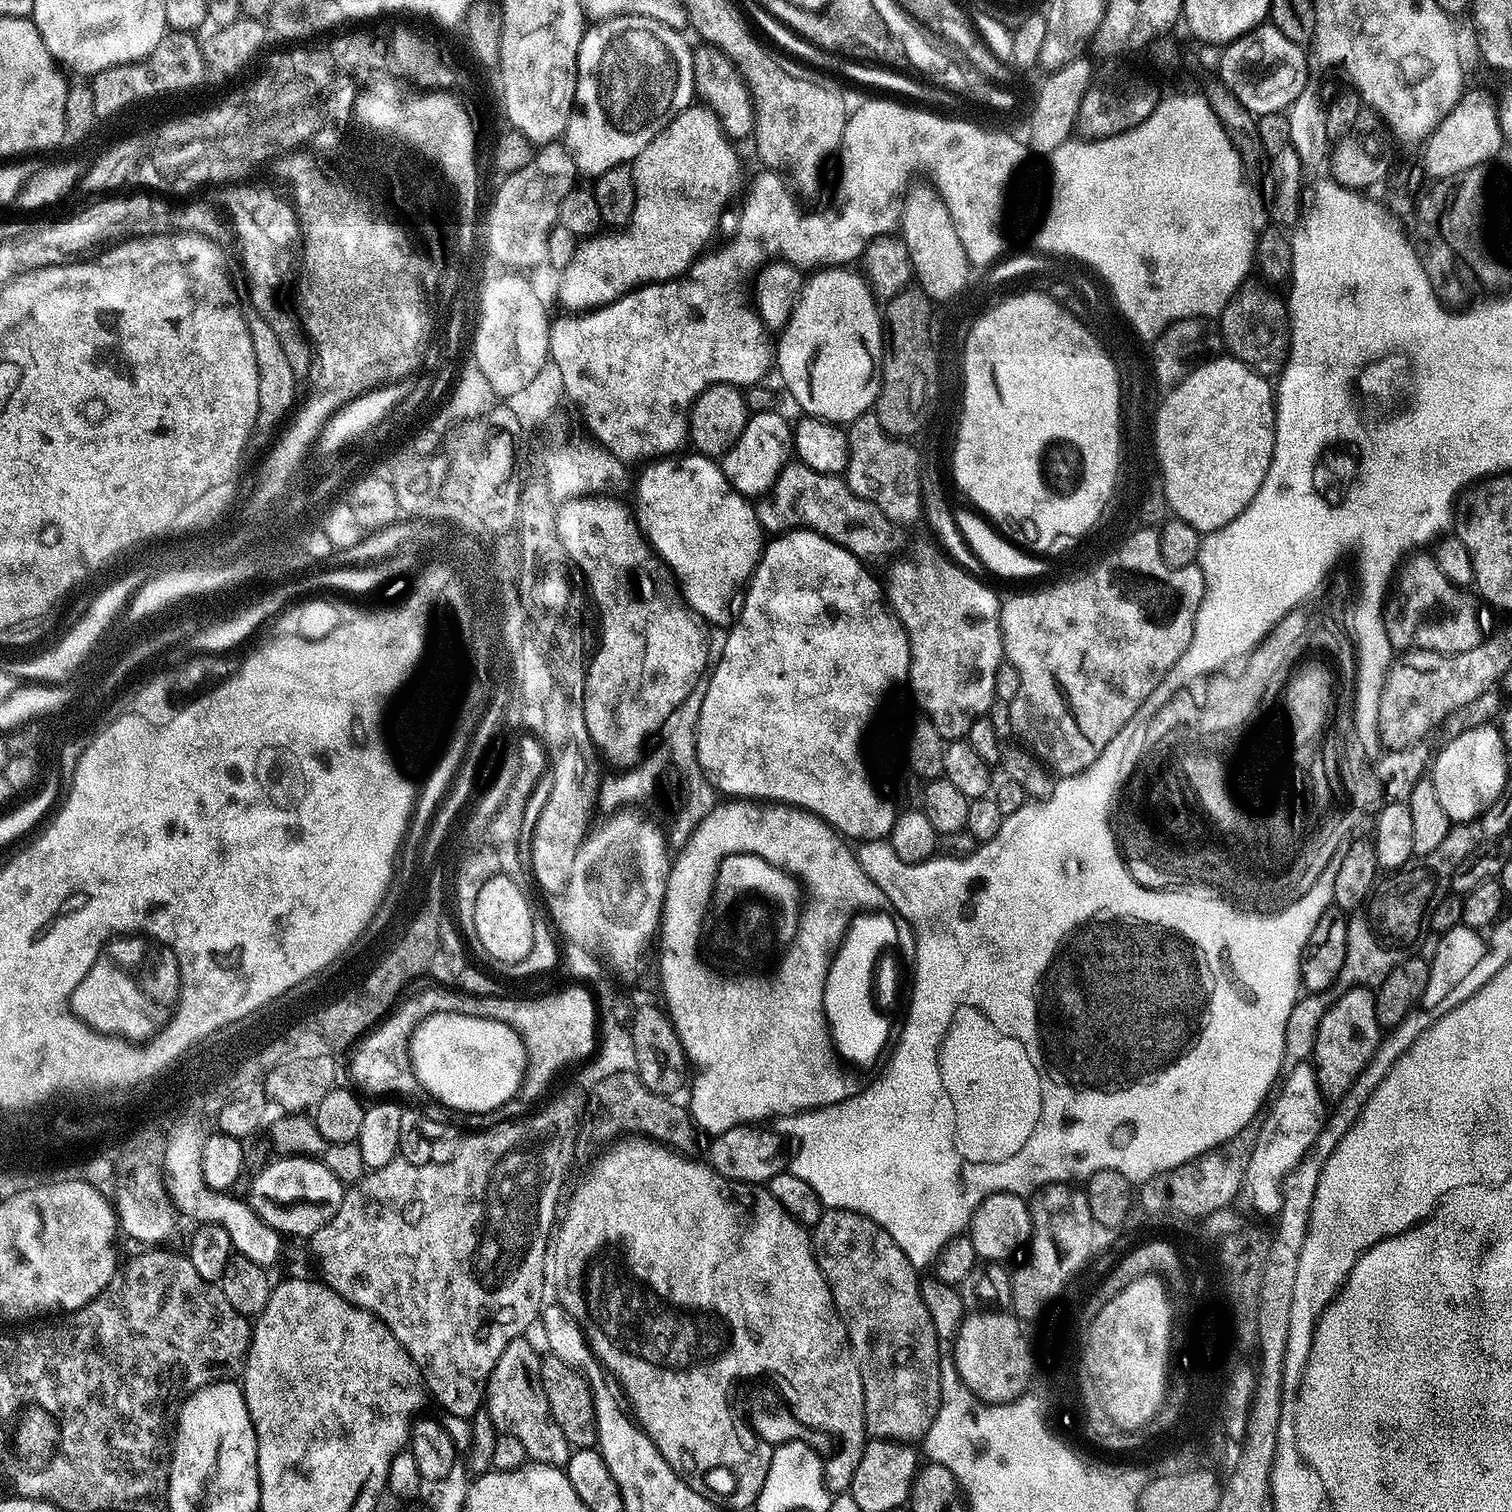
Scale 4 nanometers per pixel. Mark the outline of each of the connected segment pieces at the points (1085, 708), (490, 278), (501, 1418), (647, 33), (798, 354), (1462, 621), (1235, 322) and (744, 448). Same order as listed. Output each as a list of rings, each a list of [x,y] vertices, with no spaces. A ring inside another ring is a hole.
[[[1140,532],[1140,536],[1132,536],[1132,540],[1128,540],[1128,544],[1124,544],[1124,548],[1120,548],[1120,552],[1116,552],[1116,556],[1108,560],[1108,564],[1100,564],[1100,568],[1096,568],[1092,576],[1084,576],[1084,580],[1076,580],[1076,584],[1060,584],[1059,588],[1054,588],[1049,592],[1042,592],[1040,589],[1020,592],[1011,600],[1005,599],[1000,606],[1000,629],[1004,639],[1004,654],[1007,663],[1012,664],[1014,670],[1018,670],[1020,675],[1020,689],[1012,703],[1007,705],[1006,712],[1008,712],[1008,720],[1012,723],[1013,730],[1021,736],[1020,740],[1027,745],[1037,760],[1047,765],[1057,777],[1073,776],[1086,770],[1086,766],[1090,766],[1094,758],[1098,758],[1098,754],[1106,750],[1110,738],[1114,738],[1114,734],[1124,732],[1128,728],[1128,722],[1134,710],[1138,710],[1138,706],[1142,706],[1146,698],[1153,696],[1154,686],[1158,686],[1158,682],[1162,682],[1162,678],[1174,666],[1174,662],[1178,662],[1178,658],[1186,654],[1186,646],[1190,646],[1198,606],[1203,597],[1204,575],[1199,563],[1181,568],[1170,567],[1162,558],[1160,533],[1152,536],[1152,532]],[[1130,586],[1136,586],[1136,590],[1140,590],[1136,592],[1140,598],[1136,600],[1136,604],[1130,602]]]
[[[490,263],[482,272],[482,288],[478,304],[478,322],[474,332],[474,358],[476,366],[484,378],[485,387],[498,399],[507,400],[513,394],[524,390],[537,376],[544,362],[550,358],[550,320],[543,302],[533,286],[518,272],[502,272],[497,263]]]
[[[528,1338],[510,1342],[506,1350],[498,1358],[494,1370],[486,1381],[486,1400],[490,1405],[496,1404],[493,1410],[492,1424],[497,1433],[514,1434],[526,1446],[529,1457],[542,1464],[552,1464],[556,1468],[564,1468],[570,1455],[570,1445],[566,1434],[558,1430],[558,1422],[550,1414],[550,1406],[546,1402],[546,1394],[540,1381],[541,1353],[532,1349]]]
[[[611,16],[609,20],[601,20],[585,27],[584,37],[578,50],[578,62],[576,63],[576,102],[572,116],[568,119],[568,125],[562,135],[562,143],[571,152],[576,171],[581,177],[595,178],[606,170],[610,170],[619,164],[628,164],[635,160],[637,154],[646,150],[646,146],[662,131],[669,122],[682,110],[686,110],[693,103],[696,96],[694,86],[694,66],[692,65],[693,45],[684,41],[683,31],[662,26],[662,22],[654,22],[654,18],[645,16]]]
[[[848,266],[838,268],[821,268],[813,271],[811,275],[805,279],[804,288],[800,292],[800,301],[794,306],[794,310],[790,314],[788,324],[779,333],[778,339],[774,344],[774,368],[780,371],[780,376],[784,379],[784,384],[788,387],[788,392],[792,395],[792,400],[801,408],[803,415],[808,418],[818,420],[828,420],[832,424],[847,426],[852,421],[858,419],[863,411],[871,407],[873,402],[879,396],[879,388],[881,377],[878,373],[881,371],[881,360],[879,355],[879,329],[877,328],[875,310],[875,300],[871,289],[868,287],[868,281],[864,279],[859,271],[851,272],[853,269]]]
[[[1409,555],[1403,561],[1398,578],[1404,582],[1404,596],[1408,596],[1408,604],[1412,604],[1412,608],[1416,608],[1416,616],[1424,620],[1424,624],[1420,624],[1420,632],[1416,632],[1416,640],[1420,640],[1420,644],[1428,644],[1424,650],[1426,652],[1445,654],[1465,652],[1478,646],[1482,633],[1480,633],[1480,616],[1476,613],[1477,601],[1475,599],[1472,601],[1464,593],[1467,591],[1461,585],[1450,582],[1450,578],[1446,578],[1446,574],[1438,570],[1435,559],[1431,555],[1414,555]]]
[[[1245,283],[1230,298],[1227,306],[1218,317],[1223,347],[1235,359],[1240,360],[1248,368],[1259,372],[1265,378],[1272,378],[1284,368],[1291,342],[1288,306],[1280,300],[1263,283]]]
[[[776,410],[751,413],[738,442],[734,442],[731,450],[722,457],[724,477],[730,482],[732,489],[743,496],[759,498],[769,492],[778,474],[793,455],[793,425],[787,424],[778,413]]]

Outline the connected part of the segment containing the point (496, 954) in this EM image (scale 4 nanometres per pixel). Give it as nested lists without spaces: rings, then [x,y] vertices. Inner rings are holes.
[[[494,876],[486,882],[478,893],[475,903],[475,929],[477,940],[481,942],[481,953],[489,954],[500,966],[522,960],[533,945],[533,927],[531,925],[531,906],[529,897],[524,897],[521,885],[504,876]]]

